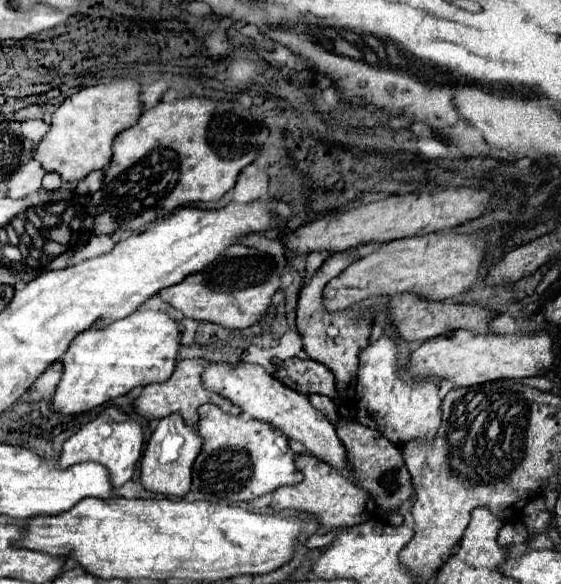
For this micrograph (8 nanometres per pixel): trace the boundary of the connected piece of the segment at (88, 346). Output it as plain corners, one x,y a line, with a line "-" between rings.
135,311
105,329
89,329
77,335
61,357
63,375
53,393
53,411
63,415
87,413
135,387
167,381
177,363
179,339
177,321
165,311

